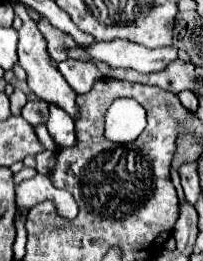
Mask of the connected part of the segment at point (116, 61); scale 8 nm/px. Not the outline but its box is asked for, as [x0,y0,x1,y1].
[83,39,177,73]

